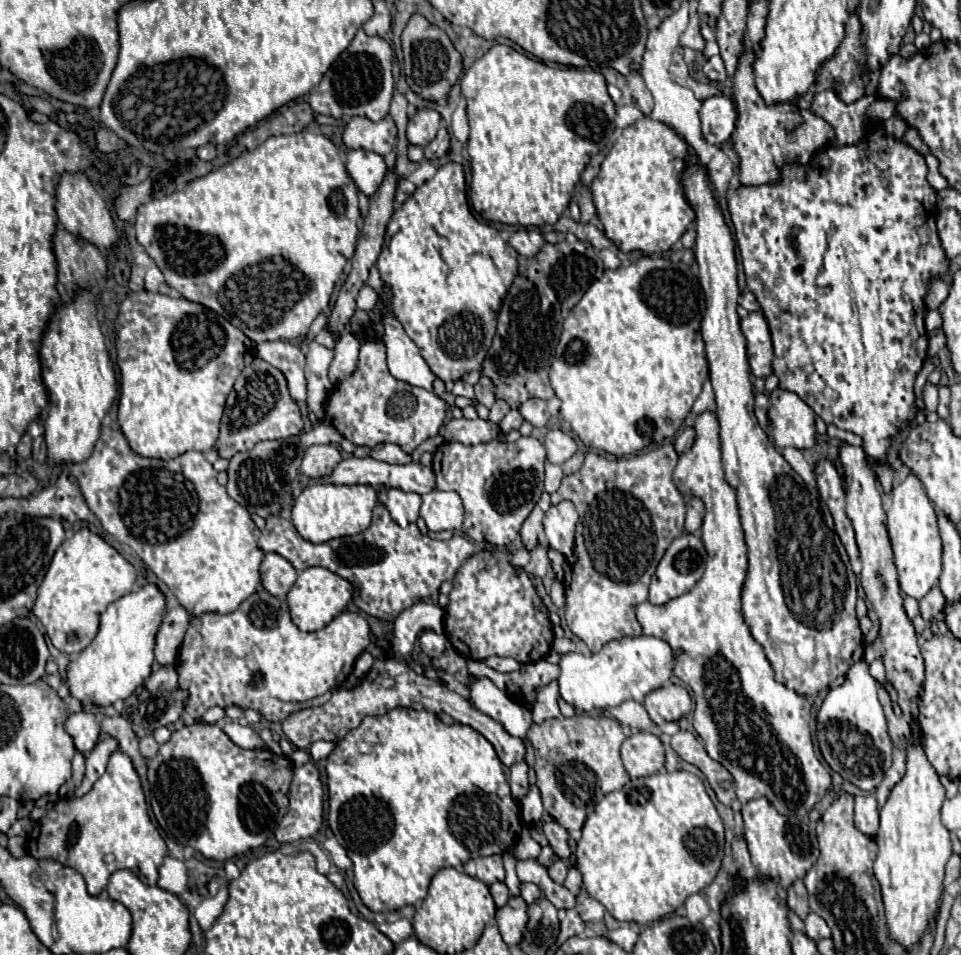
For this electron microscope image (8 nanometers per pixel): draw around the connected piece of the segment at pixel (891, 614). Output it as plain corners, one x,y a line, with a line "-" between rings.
843,443
839,447
839,461
845,471
845,483
847,483
847,515
855,527
857,545
861,551
861,583
865,589
867,599
873,603
873,609
879,613
881,619
881,631
879,639
873,645
867,645
865,657
877,657
885,663
887,679
899,693
899,705
903,709
903,717
911,725
913,733
919,733
917,727
917,701
921,695
921,683
923,683
923,657
917,645
917,637
913,631
911,621
907,619
903,611
903,599
899,595
899,583
897,583
897,571
893,565
893,551
885,529
885,511
881,493
877,489
877,479
873,471
867,467
867,457
861,447

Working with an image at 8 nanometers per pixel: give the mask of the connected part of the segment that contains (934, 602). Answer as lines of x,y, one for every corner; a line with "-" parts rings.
935,585
921,601
919,601
919,609
921,609
921,617
925,621
931,621
931,617
935,617
945,605
945,597
939,589
939,585

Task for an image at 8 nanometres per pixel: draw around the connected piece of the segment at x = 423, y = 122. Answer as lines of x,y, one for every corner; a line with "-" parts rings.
419,109
417,115
407,125
407,141
409,141
409,145
427,147
429,141
439,131
439,123
441,123
441,117
439,117
437,111

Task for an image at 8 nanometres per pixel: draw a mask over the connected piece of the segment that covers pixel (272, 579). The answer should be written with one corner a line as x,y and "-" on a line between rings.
265,553
261,563
261,583
265,591
269,591
273,597
283,599
289,587
295,583
295,579
297,573
287,559
283,559
277,553

